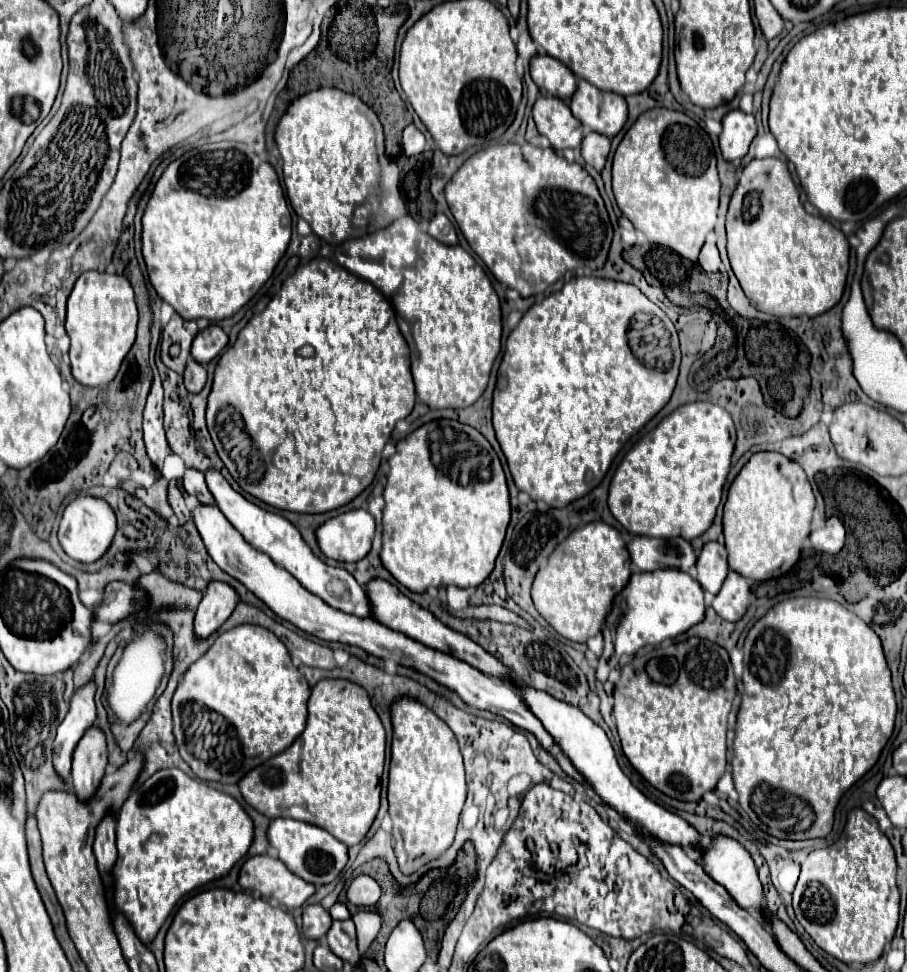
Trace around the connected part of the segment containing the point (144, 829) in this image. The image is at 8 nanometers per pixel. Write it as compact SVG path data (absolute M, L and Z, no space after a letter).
M179 768L159 770L137 786L123 804L117 818L117 864L115 864L115 902L133 924L137 936L149 944L167 920L177 900L193 888L229 874L229 870L249 852L253 844L253 822L241 804L205 782L187 776Z

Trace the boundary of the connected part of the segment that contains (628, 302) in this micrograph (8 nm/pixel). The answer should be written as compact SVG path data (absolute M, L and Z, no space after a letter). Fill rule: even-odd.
M573 276L561 290L549 294L541 304L533 304L523 318L519 320L517 328L507 336L507 356L503 352L503 360L499 364L499 374L497 374L497 386L493 392L493 428L495 428L495 436L497 442L507 458L507 466L509 472L513 476L513 482L519 490L527 492L533 500L543 500L549 506L561 508L563 504L569 504L571 500L585 496L589 490L593 490L605 476L609 464L613 462L613 458L617 456L617 452L621 450L621 446L629 440L629 436L633 436L637 430L641 430L671 398L673 388L675 388L675 380L679 374L679 356L677 356L677 346L675 346L675 360L673 366L669 370L649 370L645 368L631 352L629 344L627 344L627 328L629 322L635 314L653 314L653 312L661 312L641 290L637 290L633 284L625 284L625 282L613 282L613 280L605 280L605 278L593 278L593 276Z

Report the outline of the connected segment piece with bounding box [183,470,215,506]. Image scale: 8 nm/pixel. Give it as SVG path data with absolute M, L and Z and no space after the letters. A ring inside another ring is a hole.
M187 470L185 472L185 478L183 478L183 488L189 492L189 494L195 494L201 504L205 506L215 506L215 500L213 496L209 494L207 490L207 482L205 482L205 474L203 472L195 472L195 470Z

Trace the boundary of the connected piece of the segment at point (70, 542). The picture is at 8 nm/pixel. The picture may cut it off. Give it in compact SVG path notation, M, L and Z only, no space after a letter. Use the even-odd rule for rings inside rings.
M79 494L75 500L71 500L65 506L63 518L59 522L57 538L67 556L71 556L73 560L83 562L83 564L93 564L105 556L105 552L109 550L109 546L115 538L115 532L117 532L117 518L115 518L115 512L111 510L111 506L107 504L107 500L103 500L99 496Z

